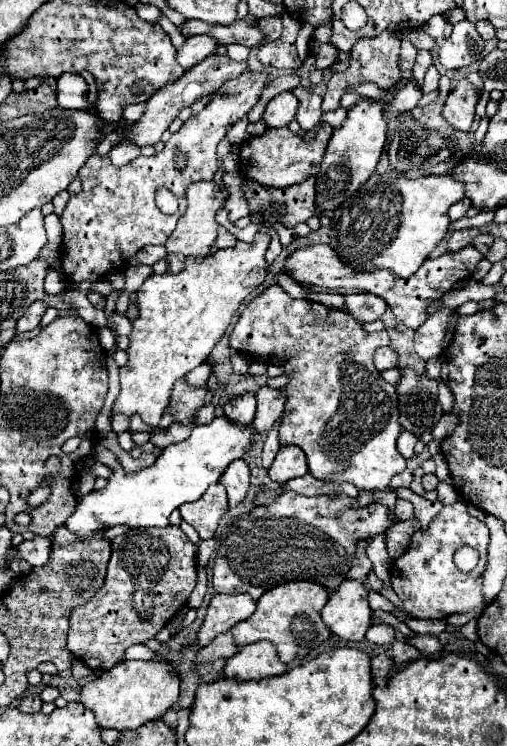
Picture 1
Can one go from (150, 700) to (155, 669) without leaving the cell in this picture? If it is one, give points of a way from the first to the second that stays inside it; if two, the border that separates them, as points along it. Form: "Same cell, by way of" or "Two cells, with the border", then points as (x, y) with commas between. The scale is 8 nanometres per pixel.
Same cell, by way of (151, 685)

